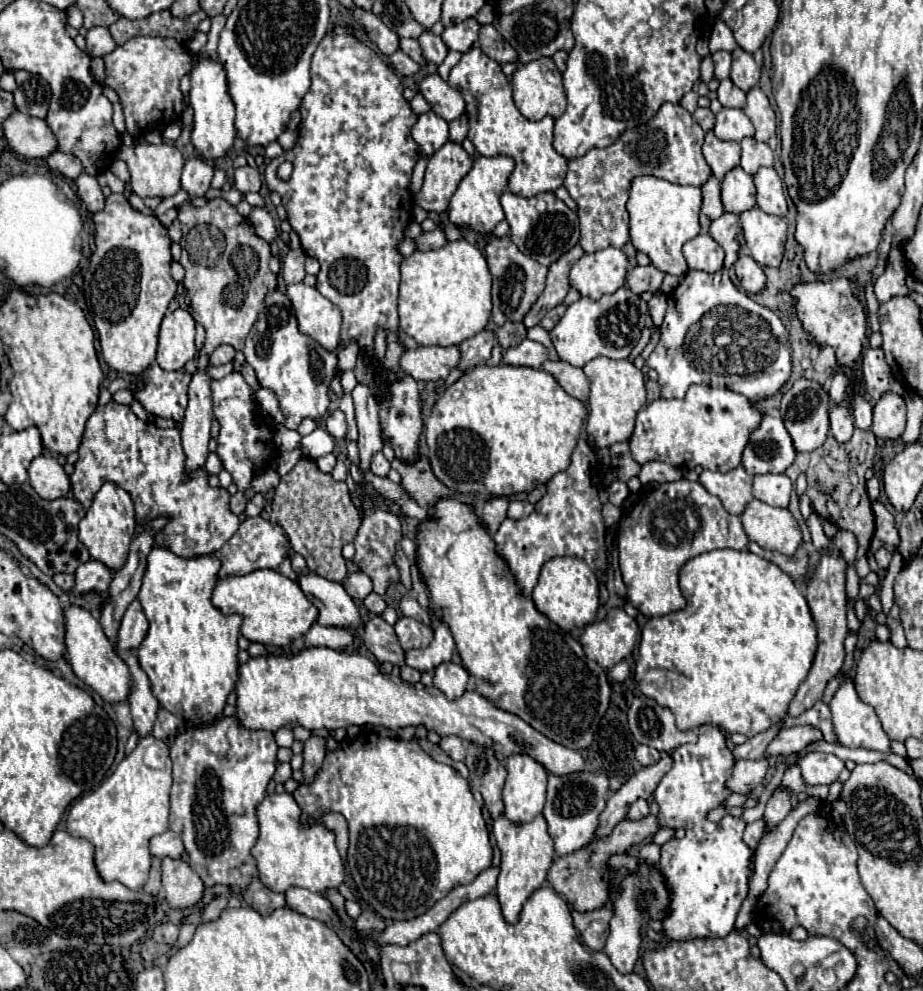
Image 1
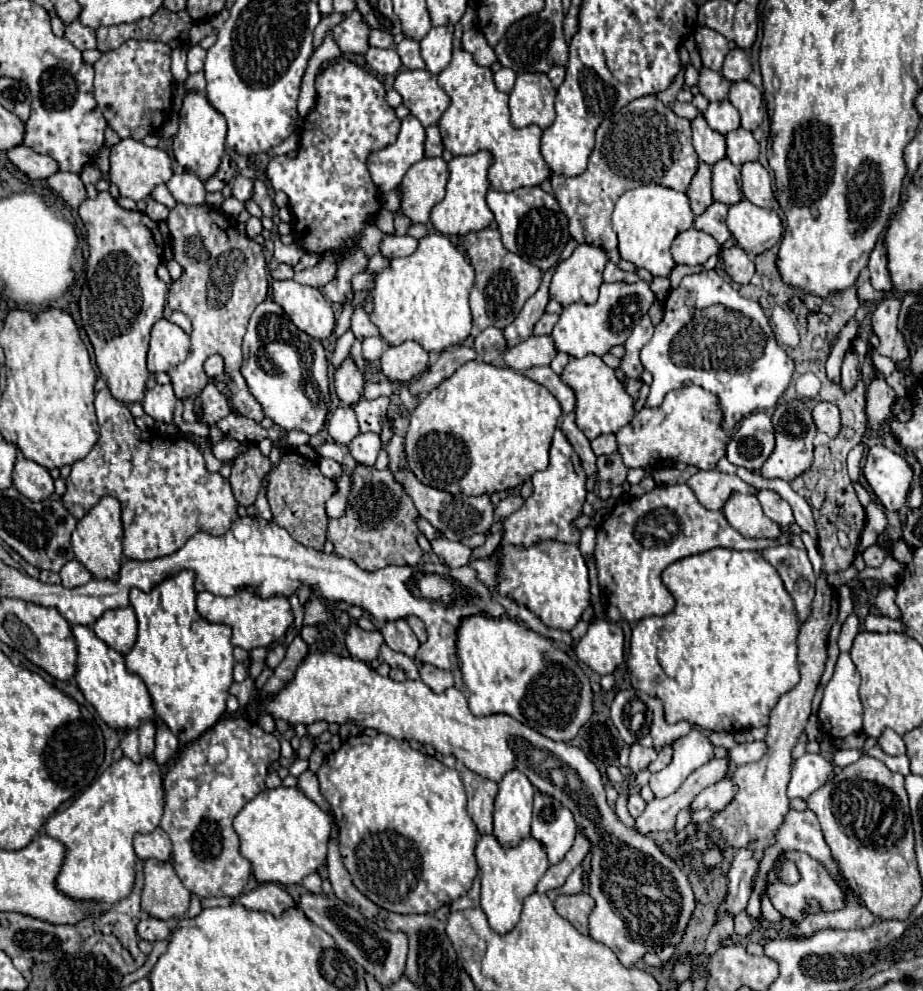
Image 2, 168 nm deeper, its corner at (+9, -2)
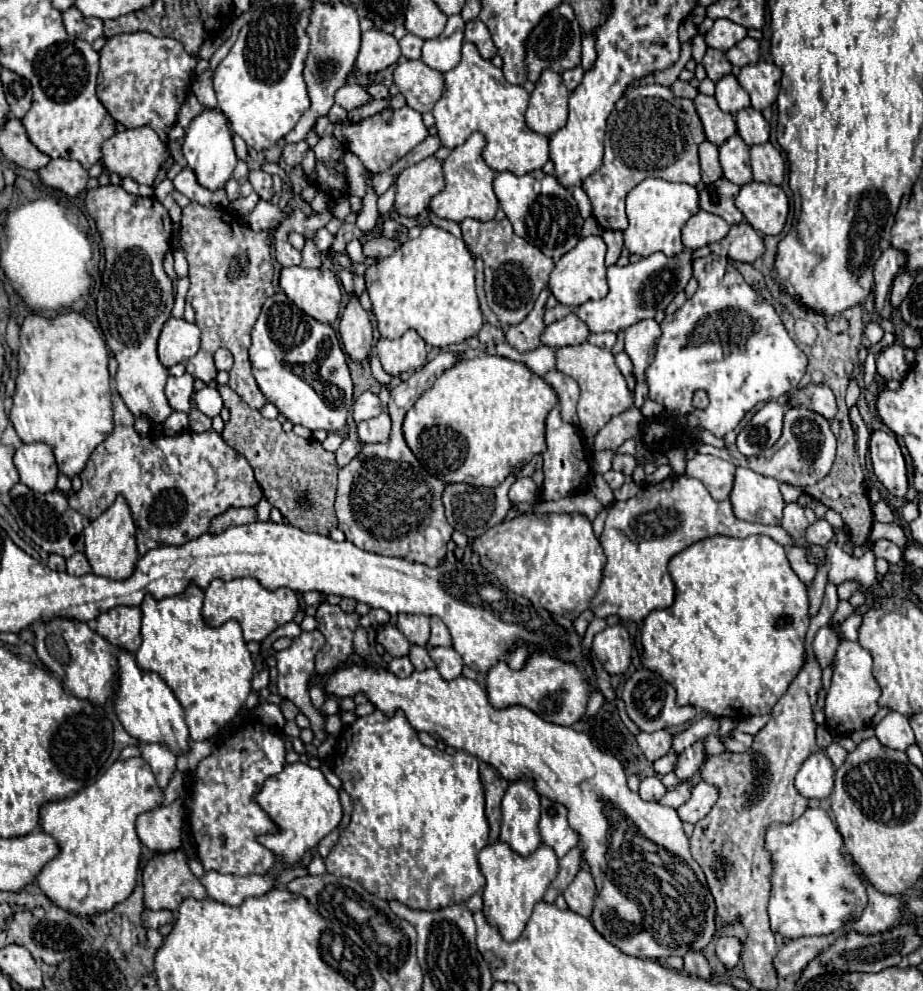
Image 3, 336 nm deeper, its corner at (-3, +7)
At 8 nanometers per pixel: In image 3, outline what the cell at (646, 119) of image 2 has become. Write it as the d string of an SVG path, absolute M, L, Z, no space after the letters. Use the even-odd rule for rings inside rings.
M657 83L627 89L607 119L603 165L581 185L591 201L595 221L605 231L625 231L625 197L647 177L697 185L701 181L697 149L703 141L705 133L693 101L675 97L669 87Z

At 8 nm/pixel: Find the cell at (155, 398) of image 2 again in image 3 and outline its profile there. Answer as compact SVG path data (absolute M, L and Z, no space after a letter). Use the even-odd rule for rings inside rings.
M189 373L181 377L169 377L165 387L167 401L173 411L185 411L191 409L191 395L193 395L193 377Z

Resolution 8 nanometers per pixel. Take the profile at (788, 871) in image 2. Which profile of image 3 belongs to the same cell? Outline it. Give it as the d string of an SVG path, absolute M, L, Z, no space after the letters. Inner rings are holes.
M807 809L797 823L773 825L765 835L765 847L771 853L773 875L771 875L771 899L769 919L771 931L781 933L785 939L797 939L805 935L831 935L843 925L857 921L865 909L865 885L861 875L855 871L853 861L843 853L843 837L835 823L823 809Z

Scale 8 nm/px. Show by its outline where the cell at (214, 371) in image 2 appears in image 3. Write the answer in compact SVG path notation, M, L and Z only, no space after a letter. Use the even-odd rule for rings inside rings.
M219 349L215 353L215 365L219 371L229 371L233 367L233 355L229 349Z

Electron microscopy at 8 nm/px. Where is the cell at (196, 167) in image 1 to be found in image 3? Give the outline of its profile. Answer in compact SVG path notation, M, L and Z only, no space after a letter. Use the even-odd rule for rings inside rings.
M185 167L175 179L173 179L173 185L177 191L181 191L183 195L187 195L191 201L197 201L201 205L213 205L213 207L229 207L229 199L227 199L227 193L225 189L217 189L217 191L211 191L207 187L203 187L195 173Z

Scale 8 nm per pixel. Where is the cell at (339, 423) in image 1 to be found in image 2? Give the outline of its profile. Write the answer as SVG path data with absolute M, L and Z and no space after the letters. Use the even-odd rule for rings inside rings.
M339 406L327 422L327 430L337 444L349 444L359 434L357 416L351 406Z

